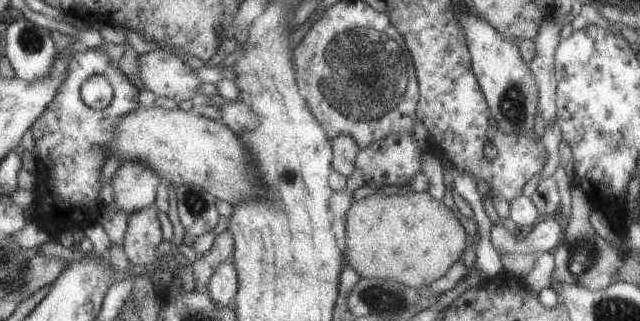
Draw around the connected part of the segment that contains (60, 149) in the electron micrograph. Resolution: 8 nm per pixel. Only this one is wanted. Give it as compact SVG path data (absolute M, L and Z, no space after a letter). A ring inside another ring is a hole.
M100 46L91 47L83 52L74 53L67 62L66 77L61 86L57 89L53 102L45 109L45 112L37 119L37 122L30 128L35 138L35 148L38 151L36 159L38 161L38 174L35 194L57 194L57 198L65 198L65 204L71 204L69 208L75 206L91 206L91 212L97 216L97 208L105 205L99 204L95 198L101 188L100 168L104 166L103 148L105 144L112 144L113 131L116 131L116 122L123 115L133 112L139 105L137 104L137 88L129 82L125 74L117 68L117 64L110 60L103 48ZM94 73L102 73L112 87L112 98L102 110L94 110L87 107L79 97L79 86Z

